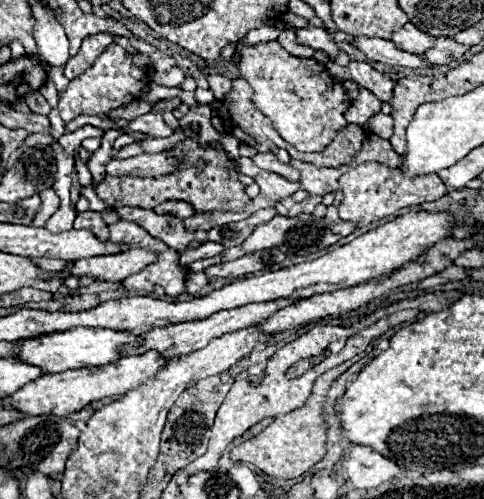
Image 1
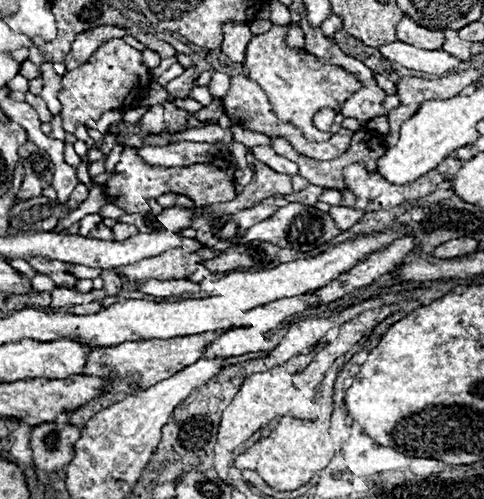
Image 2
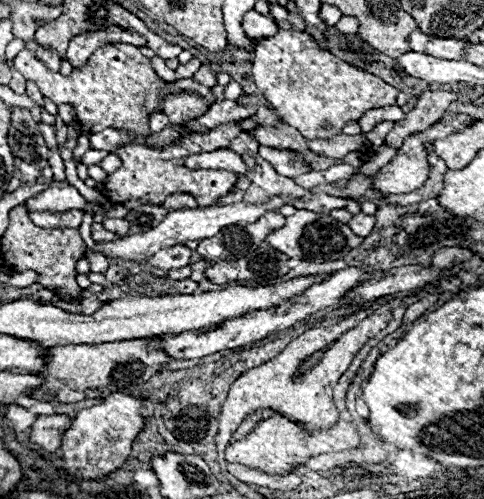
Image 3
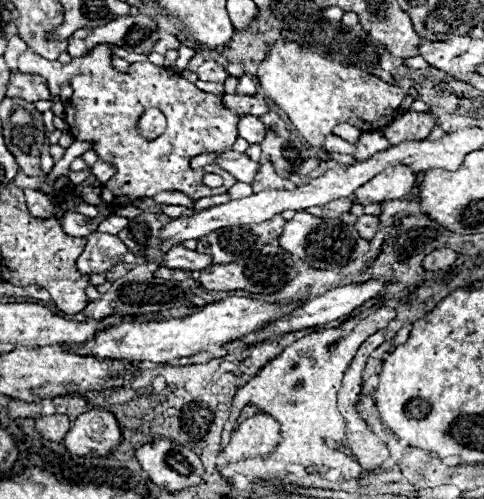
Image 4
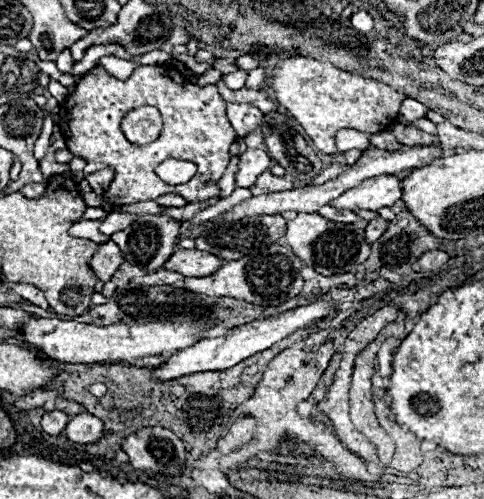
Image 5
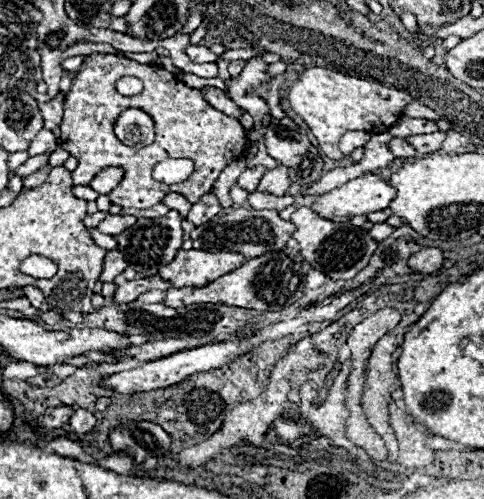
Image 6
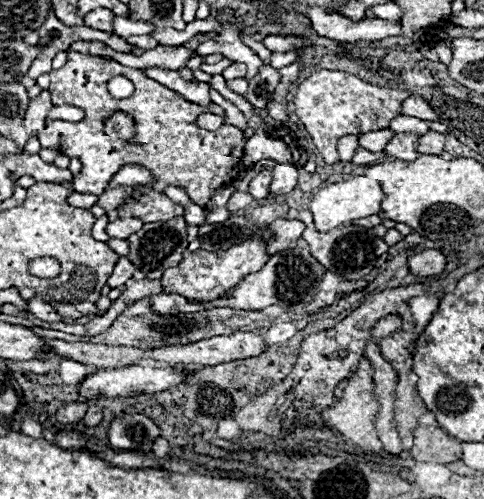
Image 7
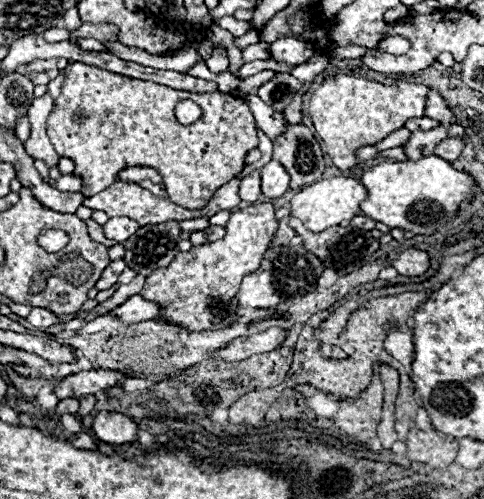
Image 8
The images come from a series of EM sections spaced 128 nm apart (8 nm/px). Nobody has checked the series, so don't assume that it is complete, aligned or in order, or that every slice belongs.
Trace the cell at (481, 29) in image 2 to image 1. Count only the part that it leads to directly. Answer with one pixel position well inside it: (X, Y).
(473, 37)

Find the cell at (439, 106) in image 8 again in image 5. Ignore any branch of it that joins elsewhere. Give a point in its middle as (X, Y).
(411, 111)

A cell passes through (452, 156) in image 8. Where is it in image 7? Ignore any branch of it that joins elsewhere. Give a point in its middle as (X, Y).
(431, 143)

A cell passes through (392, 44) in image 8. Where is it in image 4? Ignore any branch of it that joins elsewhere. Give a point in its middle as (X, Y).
(446, 3)

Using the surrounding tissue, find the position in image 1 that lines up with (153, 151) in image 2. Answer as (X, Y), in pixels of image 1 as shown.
(158, 157)

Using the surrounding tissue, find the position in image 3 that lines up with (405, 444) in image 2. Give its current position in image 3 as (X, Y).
(410, 450)

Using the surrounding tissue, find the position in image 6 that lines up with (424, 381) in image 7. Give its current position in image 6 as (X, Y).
(416, 380)

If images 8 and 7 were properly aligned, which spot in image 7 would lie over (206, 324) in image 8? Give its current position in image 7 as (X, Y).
(214, 325)

